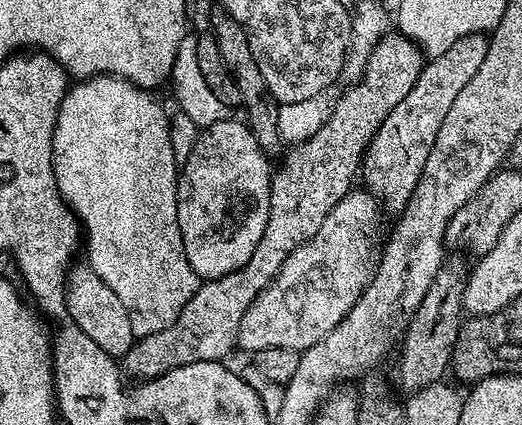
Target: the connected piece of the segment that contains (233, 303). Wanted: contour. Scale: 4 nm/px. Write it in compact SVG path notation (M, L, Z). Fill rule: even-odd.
M387 34L378 41L373 53L370 54L368 66L363 75L355 81L340 96L340 101L331 105L331 112L328 120L321 126L316 134L300 143L293 143L291 147L283 153L284 168L280 168L271 173L272 193L270 194L270 214L266 222L266 230L254 246L254 254L250 254L250 262L230 274L226 274L217 280L205 280L200 287L196 289L194 298L182 306L182 314L166 330L158 330L158 334L139 337L133 343L131 350L122 358L122 368L125 373L137 376L137 381L143 382L153 380L155 376L165 376L170 370L178 366L190 366L190 362L210 362L211 360L223 361L224 356L232 352L232 348L237 347L236 339L242 318L246 310L258 298L262 289L276 277L282 262L290 258L298 246L302 246L314 234L318 234L318 226L326 222L326 214L338 206L338 202L347 192L353 191L354 184L352 179L357 179L358 173L362 168L364 153L368 151L368 143L374 138L378 126L386 122L386 114L414 90L414 82L418 82L420 71L424 69L426 57L420 51L420 47L406 37L399 34Z

